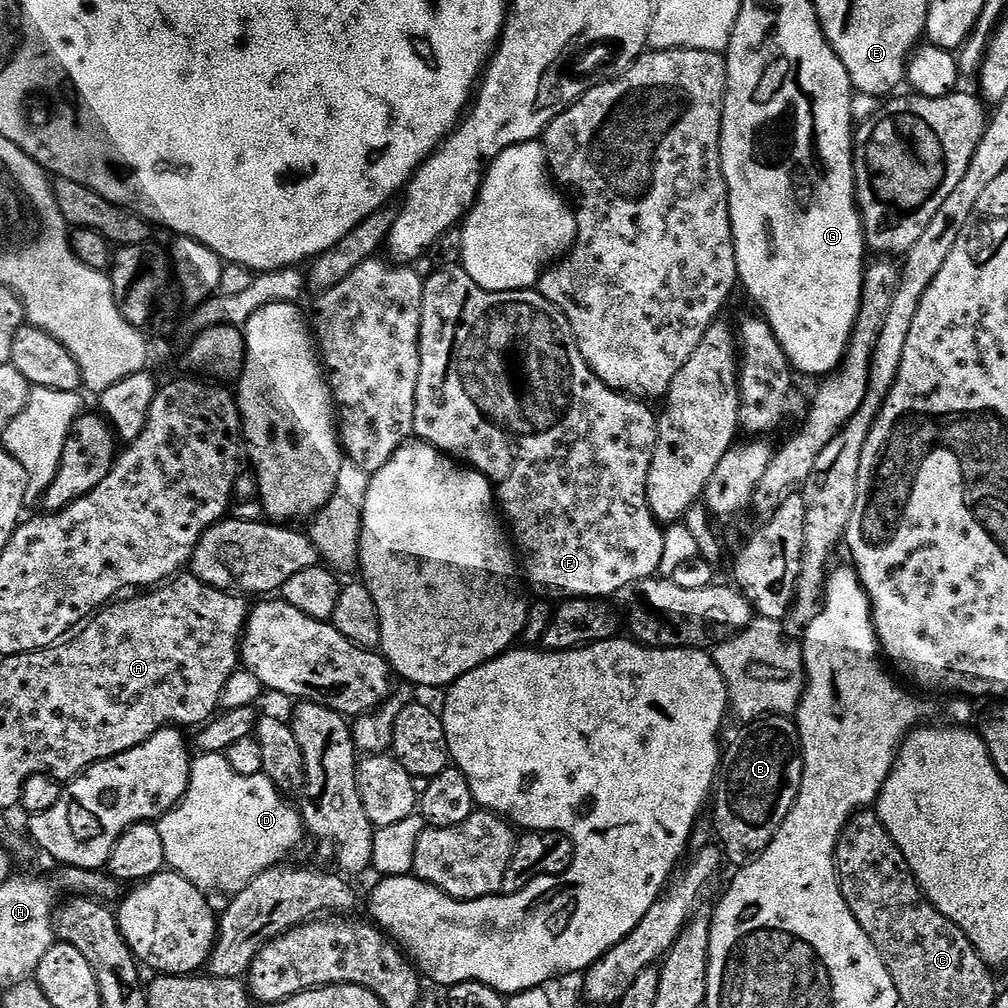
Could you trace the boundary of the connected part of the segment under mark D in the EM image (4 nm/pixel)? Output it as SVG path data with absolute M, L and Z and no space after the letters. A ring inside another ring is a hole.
M200 752L193 759L186 794L158 821L162 847L166 849L165 865L205 894L242 891L258 874L287 861L284 859L299 846L300 839L305 839L306 829L299 811L284 800L285 793L263 772L238 774L225 753Z

